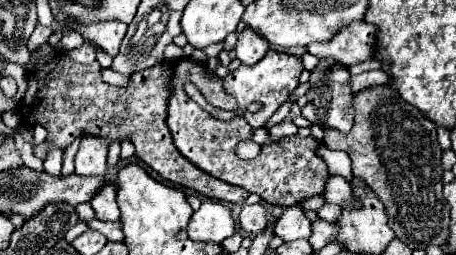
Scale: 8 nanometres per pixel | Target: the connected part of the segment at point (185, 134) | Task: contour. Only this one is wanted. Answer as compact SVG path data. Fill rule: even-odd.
M180 57L176 61L170 61L172 65L172 93L168 99L168 115L166 123L170 129L170 135L174 139L176 149L198 169L204 173L218 177L230 185L240 185L248 189L250 193L256 193L270 205L280 205L280 207L290 207L298 205L308 197L314 195L324 195L324 185L328 181L328 167L318 155L318 143L312 137L302 139L300 135L286 137L278 143L270 141L268 145L262 147L262 153L256 159L250 159L252 163L244 163L244 159L236 157L236 127L238 127L238 117L234 117L230 123L218 121L210 117L204 109L200 109L184 91L184 85L190 81L194 83L200 93L206 97L206 101L218 109L224 111L236 111L236 99L228 95L222 87L220 77L213 70L192 59L192 57Z

